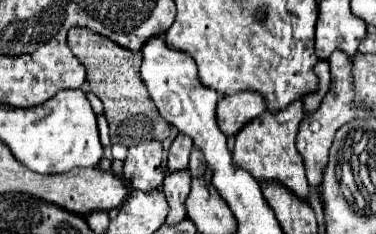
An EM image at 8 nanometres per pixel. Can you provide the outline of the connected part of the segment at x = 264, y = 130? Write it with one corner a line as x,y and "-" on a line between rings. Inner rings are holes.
298,99
290,103
284,111
266,111
260,117
248,121
238,133
232,151
232,159
238,167
252,173
256,181
280,181
290,191
294,191
300,199
308,197
308,181
306,181
306,167
302,155
296,149
296,133
298,125
304,117
304,101

